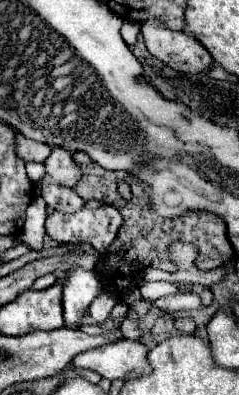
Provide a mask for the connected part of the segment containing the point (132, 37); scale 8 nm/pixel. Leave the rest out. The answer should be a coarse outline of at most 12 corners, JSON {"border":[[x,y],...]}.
{"border":[[124,22],[122,38],[128,46],[136,44],[140,34],[140,24]]}

